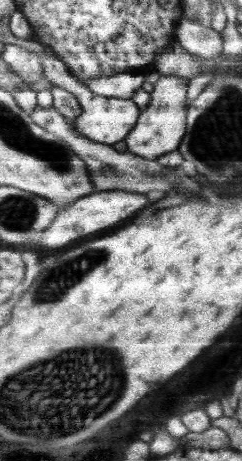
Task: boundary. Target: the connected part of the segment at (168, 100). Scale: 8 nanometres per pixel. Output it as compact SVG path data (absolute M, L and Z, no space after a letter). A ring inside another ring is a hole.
M161 76L155 83L153 92L150 93L150 102L141 111L132 132L124 141L127 144L127 152L145 157L149 160L157 160L157 157L179 149L179 143L185 136L185 111L187 109L187 79L178 76Z

